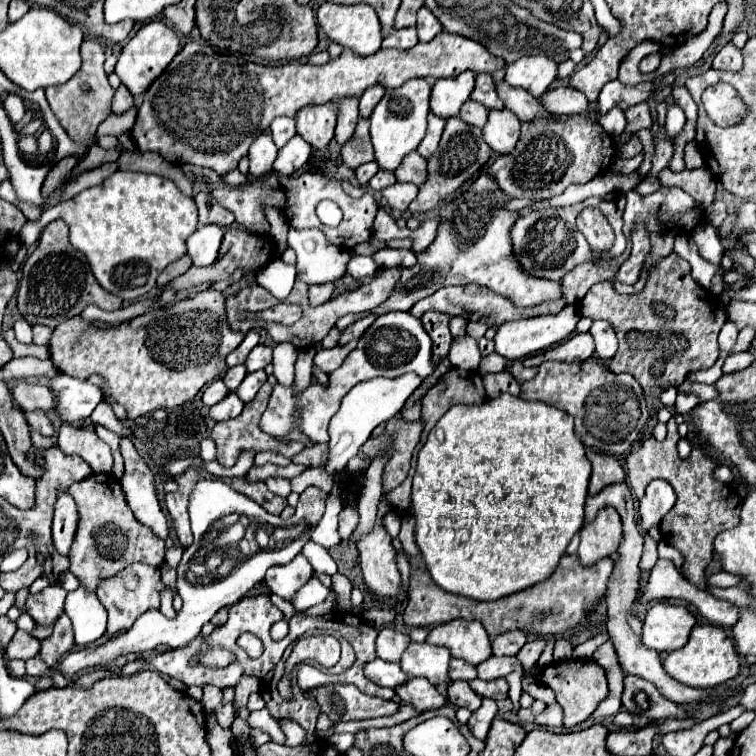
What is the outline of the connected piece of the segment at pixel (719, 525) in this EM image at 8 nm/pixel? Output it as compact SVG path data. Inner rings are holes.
M672 416L667 423L667 439L657 441L653 436L648 437L645 443L627 455L627 475L632 493L637 498L643 497L645 487L653 479L665 479L673 485L677 493L675 507L661 519L661 539L675 547L685 563L683 563L683 575L687 581L697 583L697 587L705 587L705 569L713 555L713 539L735 525L739 525L739 511L735 511L737 505L741 505L741 497L735 493L735 489L725 483L719 483L711 477L713 469L717 467L707 455L698 447L693 447L691 457L687 461L679 459L677 443L680 439L675 417Z

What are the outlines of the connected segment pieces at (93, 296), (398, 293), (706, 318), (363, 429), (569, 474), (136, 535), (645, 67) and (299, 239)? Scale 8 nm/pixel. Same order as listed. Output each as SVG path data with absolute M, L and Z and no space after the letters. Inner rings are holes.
M53 221L45 227L35 251L23 263L17 307L31 325L41 323L47 327L57 327L59 323L79 315L81 309L89 303L107 311L115 311L121 307L121 299L107 293L97 283L87 259L81 259L81 253L69 243L67 225L63 221Z
M481 173L463 195L443 203L437 239L417 255L415 267L403 269L401 279L391 293L391 299L387 299L387 309L383 309L383 313L409 311L419 299L435 293L437 289L465 283L489 287L495 293L511 299L511 303L517 307L531 307L543 301L563 299L561 283L531 277L523 273L519 263L513 259L509 229L515 223L517 213L505 209L507 201L509 197L495 185L495 181L487 173Z
M671 253L651 265L649 279L647 279L643 291L633 293L633 295L619 295L611 287L611 283L597 283L579 301L577 309L579 309L581 317L611 321L611 325L617 333L617 339L619 339L619 351L609 361L609 369L615 373L631 373L643 387L645 395L651 395L651 397L659 397L671 385L675 385L675 387L681 385L691 371L709 369L715 363L715 359L719 357L717 335L719 335L723 323L727 321L727 313L725 313L725 305L723 305L721 297L699 287L691 277L689 263L685 259L681 259L677 253Z
M407 373L395 379L389 377L375 377L371 381L363 381L357 387L353 387L341 401L339 410L333 415L328 426L329 432L329 461L325 465L325 471L329 475L337 475L345 471L349 459L353 459L363 443L371 437L371 431L383 423L395 417L401 409L407 397L419 387L421 377L415 373Z
M509 393L489 399L481 405L455 405L451 407L439 421L437 427L429 433L425 445L419 451L417 457L417 467L413 475L413 513L415 513L415 541L417 547L423 555L423 561L429 569L431 579L447 593L463 595L475 601L495 601L499 597L517 593L521 589L527 589L535 583L541 583L547 579L555 567L559 557L565 553L565 547L573 539L573 535L581 529L583 525L583 505L587 497L587 483L591 475L591 463L585 457L585 445L575 437L573 431L573 419L565 411L551 407L543 401L525 401L521 397L513 397Z
M110 476L104 484L103 487L69 487L69 493L79 507L79 527L69 551L69 571L91 593L95 593L95 587L99 587L103 579L117 575L131 563L143 561L147 565L161 565L165 559L165 543L157 539L151 529L137 523L119 481Z
M653 53L653 55L643 57L639 69L641 69L641 73L651 73L651 71L655 71L659 67L659 63L661 63L661 55L659 53Z
M289 227L287 245L297 253L297 277L307 285L339 281L351 259L349 251L329 245L325 235L317 229Z

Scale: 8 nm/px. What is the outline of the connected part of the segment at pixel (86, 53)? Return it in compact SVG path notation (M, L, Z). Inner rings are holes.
M85 39L81 45L81 57L83 57L83 67L79 69L77 75L73 75L67 83L63 85L55 85L55 87L47 87L47 101L51 105L51 111L55 113L55 117L59 119L61 127L67 131L67 135L75 141L75 143L89 143L95 137L97 127L113 115L111 103L113 103L113 87L107 81L107 73L103 69L103 61L105 61L105 51L103 47L93 41L93 39Z

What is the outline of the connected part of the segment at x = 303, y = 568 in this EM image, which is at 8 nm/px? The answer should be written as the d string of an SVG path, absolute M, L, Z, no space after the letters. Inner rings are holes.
M299 553L291 563L283 567L271 567L271 571L265 575L265 583L275 595L283 597L285 601L293 601L295 593L313 577L313 573L315 571L311 563Z

